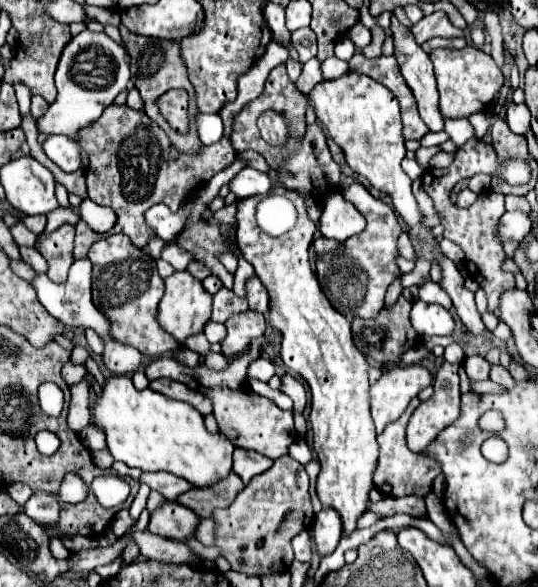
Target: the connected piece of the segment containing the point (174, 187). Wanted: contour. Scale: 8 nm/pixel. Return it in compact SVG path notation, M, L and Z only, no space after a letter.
M271 41L265 55L237 81L237 99L233 103L227 103L219 115L225 125L223 139L215 145L203 147L203 151L197 157L189 157L183 153L177 153L173 145L169 143L163 129L159 129L143 111L131 111L129 107L107 107L103 115L91 123L89 127L79 131L79 143L87 151L91 163L85 171L87 175L87 191L89 199L93 199L99 205L113 207L117 222L111 231L101 235L88 228L84 221L79 221L75 227L75 239L73 255L75 259L87 257L87 251L100 238L118 233L125 233L132 243L139 249L147 250L147 243L151 237L155 237L153 230L145 223L144 213L157 203L165 203L171 211L179 209L179 203L185 195L185 191L191 191L191 187L197 187L205 181L209 181L215 173L223 171L235 161L235 149L231 147L231 131L233 131L233 119L235 115L251 101L255 101L265 85L265 79L273 67L279 63L285 63L289 59L289 51Z

